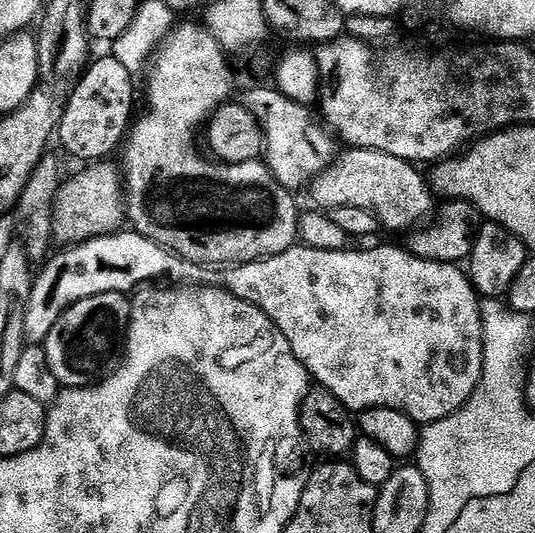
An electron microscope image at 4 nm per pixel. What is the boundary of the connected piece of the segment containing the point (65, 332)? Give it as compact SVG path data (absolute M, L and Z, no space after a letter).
M123 292L110 294L94 294L94 298L82 298L82 302L74 302L54 322L54 330L44 339L42 347L46 350L46 358L50 362L50 370L59 382L61 389L90 388L97 382L113 376L121 368L128 346L128 331L132 322L132 300Z

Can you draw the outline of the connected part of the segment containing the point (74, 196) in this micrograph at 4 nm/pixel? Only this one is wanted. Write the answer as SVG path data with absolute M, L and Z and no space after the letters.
M92 162L85 172L72 176L61 183L56 195L56 221L53 237L57 241L83 242L99 236L111 236L121 231L126 220L126 206L122 201L122 176L112 162Z

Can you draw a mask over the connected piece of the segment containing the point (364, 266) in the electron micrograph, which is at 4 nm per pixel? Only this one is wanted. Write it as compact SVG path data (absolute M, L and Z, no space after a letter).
M293 246L277 256L267 256L265 260L225 267L222 284L238 298L266 313L274 326L282 330L286 342L290 342L294 354L304 363L309 377L314 378L319 387L334 393L353 413L365 412L367 408L389 408L406 414L418 426L433 424L454 414L472 397L474 390L480 385L480 376L484 373L484 327L480 317L480 300L465 269L454 264L439 264L436 260L423 260L407 247L372 248L369 252L352 251L334 252Z

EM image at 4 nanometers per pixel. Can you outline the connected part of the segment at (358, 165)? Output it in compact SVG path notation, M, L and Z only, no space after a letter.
M353 148L345 153L311 185L310 193L316 199L317 209L358 206L358 210L374 214L381 229L389 228L392 232L404 232L407 228L422 223L431 214L434 192L429 181L428 184L424 181L424 176L420 173L423 171L417 165L373 148Z

